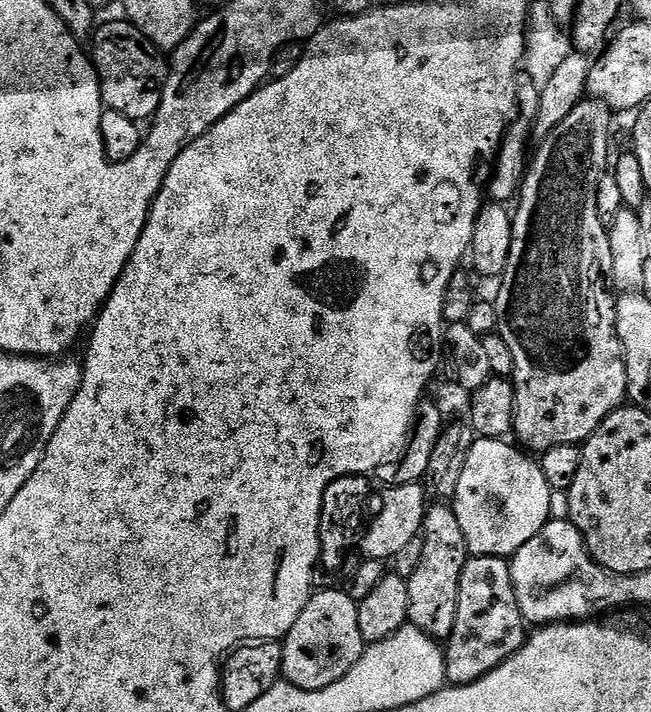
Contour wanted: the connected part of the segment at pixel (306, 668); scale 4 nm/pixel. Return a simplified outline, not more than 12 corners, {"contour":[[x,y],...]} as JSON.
{"contour":[[317,591],[282,641],[283,679],[334,686],[362,658],[357,601]]}

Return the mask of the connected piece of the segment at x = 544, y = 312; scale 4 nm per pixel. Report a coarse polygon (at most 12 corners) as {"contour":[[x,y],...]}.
{"contour":[[614,113],[539,141],[494,296],[543,454],[625,403],[596,191]]}

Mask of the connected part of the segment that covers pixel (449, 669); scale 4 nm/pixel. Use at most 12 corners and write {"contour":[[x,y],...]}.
{"contour":[[472,556],[446,641],[449,685],[519,650],[526,621],[503,556]]}

